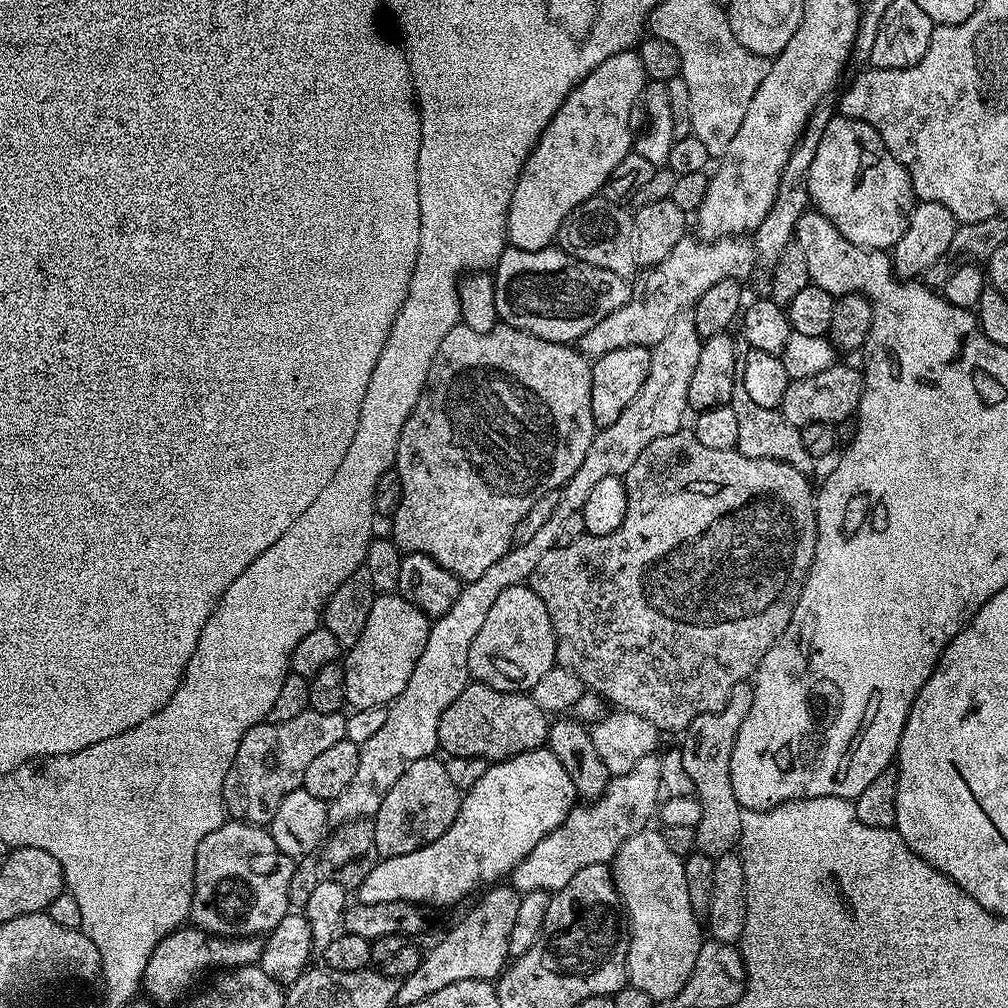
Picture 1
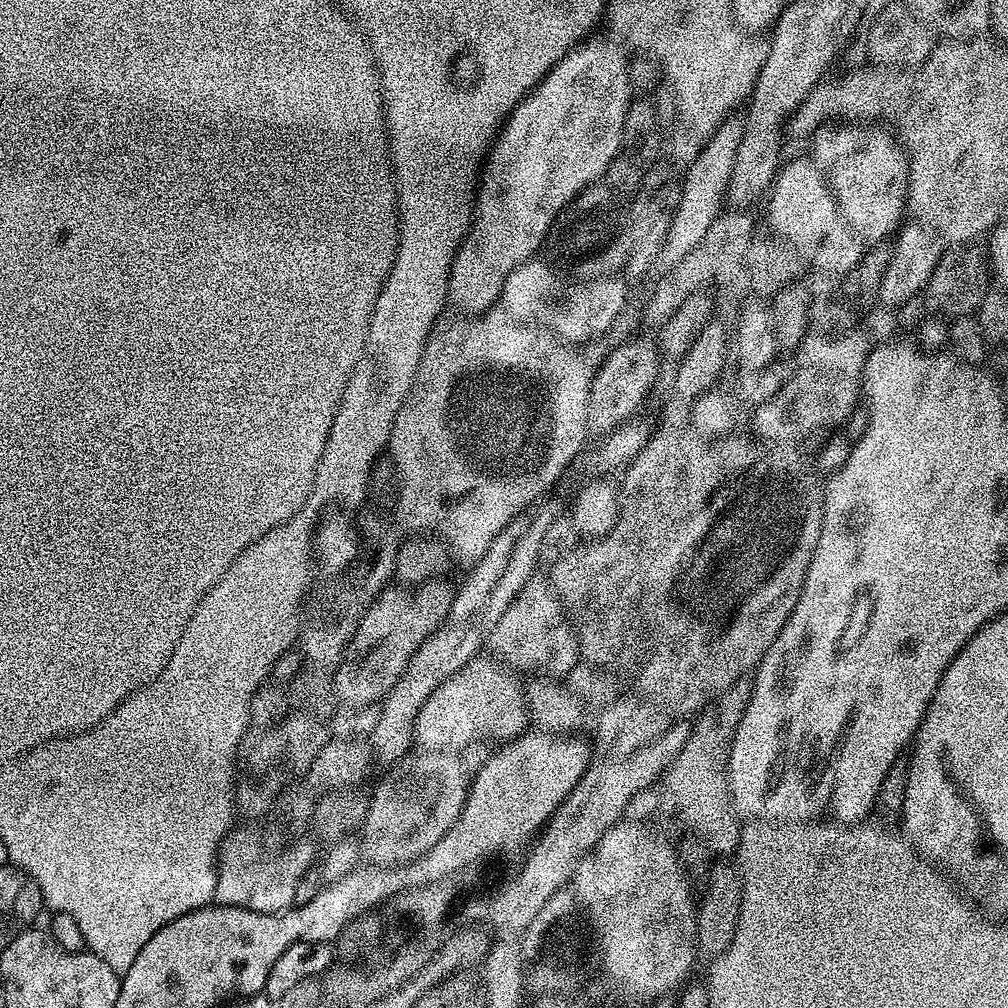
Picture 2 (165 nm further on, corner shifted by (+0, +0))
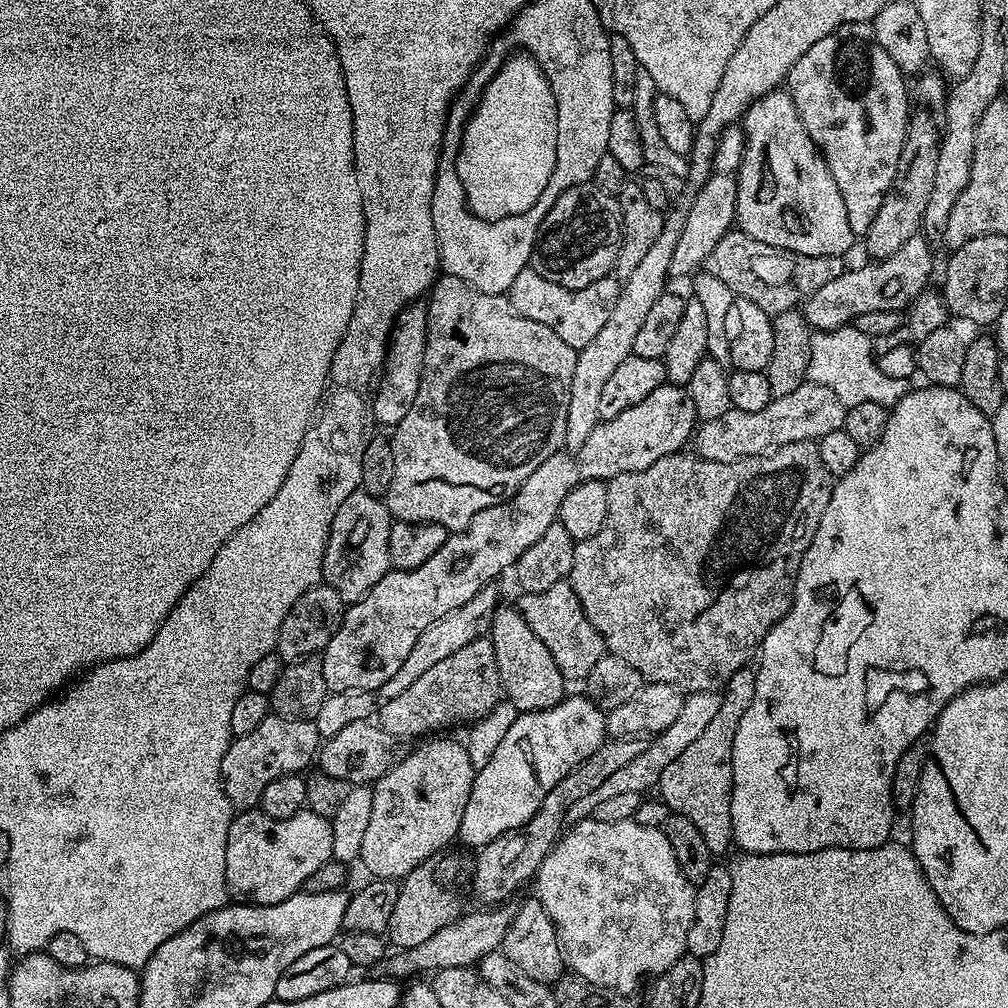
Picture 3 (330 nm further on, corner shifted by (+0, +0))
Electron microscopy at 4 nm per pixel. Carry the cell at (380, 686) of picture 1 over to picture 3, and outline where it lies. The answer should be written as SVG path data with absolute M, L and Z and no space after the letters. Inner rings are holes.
M665 382L653 390L647 398L642 398L638 406L630 406L630 410L622 410L618 418L601 420L590 430L590 438L564 456L563 451L555 452L526 482L517 488L516 493L509 496L501 504L490 506L486 510L478 510L474 518L470 518L470 526L466 526L462 532L453 532L448 537L446 546L433 554L422 566L411 568L405 572L389 570L373 588L364 595L359 604L350 604L345 607L344 620L339 630L330 638L330 642L324 647L320 665L322 674L326 674L326 686L329 693L345 692L346 690L362 690L363 692L375 693L376 689L387 682L393 674L398 674L398 666L406 662L410 650L414 650L414 642L422 635L422 630L430 626L430 622L438 622L450 610L458 610L465 602L470 602L478 590L482 590L486 584L499 581L499 576L504 571L511 569L518 558L542 534L551 524L557 523L560 507L566 494L574 490L582 482L591 480L610 481L618 474L630 474L634 470L646 470L646 466L654 466L658 458L666 458L670 454L681 451L684 444L693 439L698 427L698 417L694 410L694 402L690 402L687 387Z

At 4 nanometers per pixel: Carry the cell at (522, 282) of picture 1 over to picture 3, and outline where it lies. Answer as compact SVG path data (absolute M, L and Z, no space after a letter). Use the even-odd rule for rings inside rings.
M524 266L518 278L512 280L506 295L519 316L542 322L542 326L550 326L550 330L554 330L554 334L558 334L566 346L579 350L598 335L602 326L606 326L618 302L620 286L621 281L609 274L598 278L598 282L590 282L590 286L582 286L582 290L570 290L566 286L558 286L558 282L542 278L542 274L538 274L531 266Z

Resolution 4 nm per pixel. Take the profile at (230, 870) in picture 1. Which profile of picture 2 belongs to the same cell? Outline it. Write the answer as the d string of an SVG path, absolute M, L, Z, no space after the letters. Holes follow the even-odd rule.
M233 827L220 844L216 857L215 899L232 908L255 912L287 912L294 905L294 889L302 874L317 863L318 848L307 839L297 840L283 850L270 850L259 835L248 828Z

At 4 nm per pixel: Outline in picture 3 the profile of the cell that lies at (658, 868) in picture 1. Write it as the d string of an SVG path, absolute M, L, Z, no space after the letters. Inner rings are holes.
M591 818L587 820L577 820L561 835L556 845L546 854L542 866L536 871L534 885L536 884L535 899L542 902L546 914L556 927L556 933L560 939L560 949L564 951L565 965L575 975L586 978L586 982L597 984L603 988L612 988L615 992L625 994L635 993L636 983L643 976L657 978L664 971L669 970L674 962L679 960L687 953L686 934L690 934L690 922L694 922L694 898L696 890L693 884L682 874L678 866L678 861L674 858L674 850L670 847L670 841L666 838L664 831L650 826L638 826L638 822L633 818L622 822L598 822Z

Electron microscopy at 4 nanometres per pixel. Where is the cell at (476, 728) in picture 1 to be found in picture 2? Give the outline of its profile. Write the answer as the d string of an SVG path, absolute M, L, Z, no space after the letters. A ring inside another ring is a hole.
M478 654L473 660L466 662L462 670L450 674L450 678L446 678L446 682L442 682L442 686L438 686L438 690L434 690L434 694L430 694L426 702L422 702L422 708L418 710L418 716L414 718L412 734L415 743L425 752L452 752L479 740L493 742L515 740L517 736L524 735L529 724L521 677L495 656Z

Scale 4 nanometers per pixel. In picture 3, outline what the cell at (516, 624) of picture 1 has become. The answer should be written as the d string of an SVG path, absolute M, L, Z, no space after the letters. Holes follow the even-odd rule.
M562 579L546 590L525 592L519 598L518 607L522 618L526 618L530 630L542 638L554 662L558 662L558 670L562 670L565 681L583 682L590 674L590 669L598 663L598 658L605 656L606 649L602 634L598 634L590 618L586 618L582 602L578 602L578 594L574 594L572 585L567 579Z

